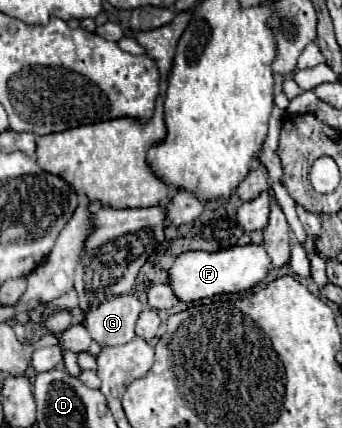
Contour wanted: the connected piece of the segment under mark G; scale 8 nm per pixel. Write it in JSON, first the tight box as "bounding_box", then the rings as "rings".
{"bounding_box":[83,295,143,345],"rings":[[[119,295],[85,311],[83,325],[99,345],[125,345],[135,337],[135,323],[143,309],[137,295]]]}

